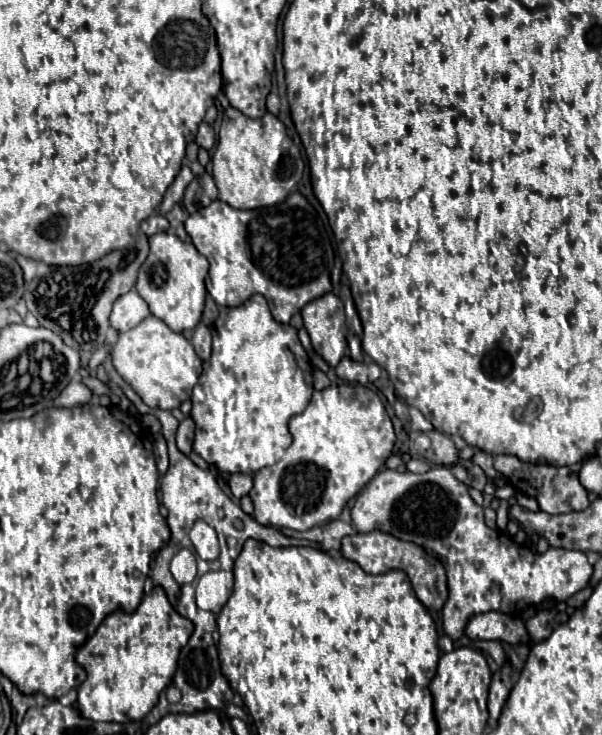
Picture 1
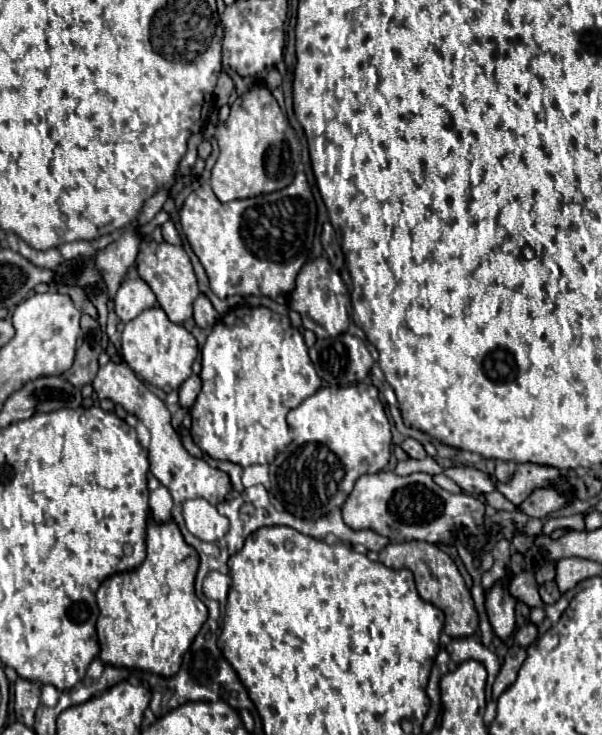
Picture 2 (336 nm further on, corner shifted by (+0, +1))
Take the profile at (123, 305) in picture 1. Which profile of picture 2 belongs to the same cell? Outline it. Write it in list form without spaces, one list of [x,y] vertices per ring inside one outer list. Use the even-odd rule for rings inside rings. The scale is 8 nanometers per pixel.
[[[142,278],[124,280],[114,296],[116,302],[116,314],[122,322],[128,322],[136,318],[146,308],[152,308],[156,304],[156,296],[150,290],[150,286]]]

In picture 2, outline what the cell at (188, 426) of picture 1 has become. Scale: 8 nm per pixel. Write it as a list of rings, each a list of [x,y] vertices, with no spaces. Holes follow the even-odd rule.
[[[192,374],[182,386],[180,386],[180,406],[190,408],[200,392],[200,376]]]

